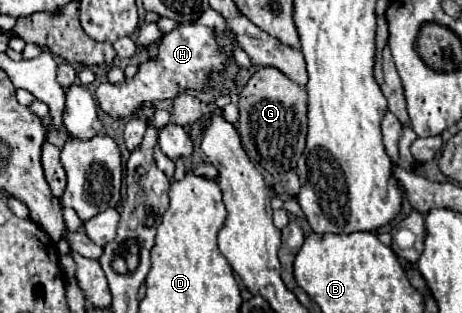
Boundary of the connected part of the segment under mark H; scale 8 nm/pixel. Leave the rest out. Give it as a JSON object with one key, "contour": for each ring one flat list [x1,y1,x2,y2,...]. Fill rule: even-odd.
{"contour":[[187,23,175,27,159,41,159,59,149,59,143,63,133,79,125,79,121,85,101,83,95,89,99,107,115,119,131,119,143,103,155,103,165,99,175,99,183,89,205,89,205,83,213,71,225,67,227,57,221,53,217,37,209,27]]}

